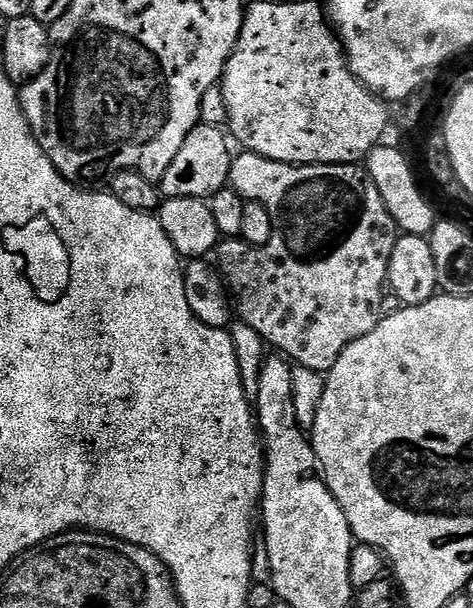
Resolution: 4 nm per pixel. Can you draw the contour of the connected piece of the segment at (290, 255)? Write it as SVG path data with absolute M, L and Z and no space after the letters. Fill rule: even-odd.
M248 150L238 154L230 160L229 186L233 187L236 193L240 193L243 199L259 203L264 205L264 209L268 209L274 222L274 233L263 247L253 247L241 237L230 237L219 242L216 248L216 256L218 255L216 267L232 296L233 310L239 320L250 325L266 345L271 348L274 346L273 350L285 356L291 364L304 369L329 373L332 365L340 361L340 353L344 353L344 349L348 349L352 341L360 341L360 337L372 333L379 319L383 318L382 287L384 291L387 286L388 261L392 257L392 249L396 249L396 241L400 234L396 221L392 213L388 213L388 205L384 205L384 197L380 197L380 189L376 189L376 181L372 181L370 172L365 166L352 163L281 163Z

